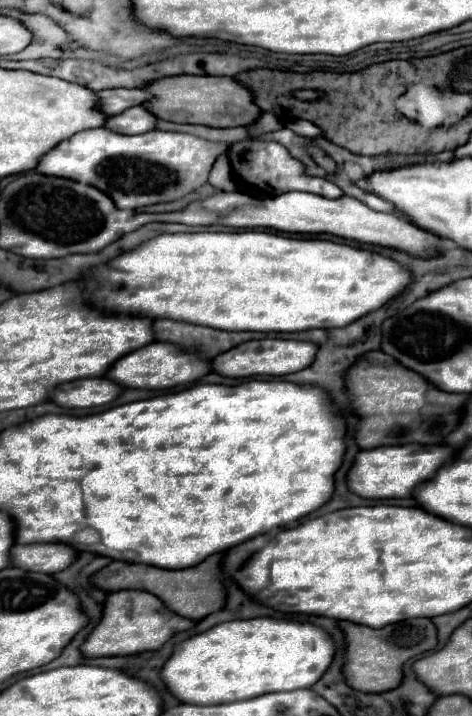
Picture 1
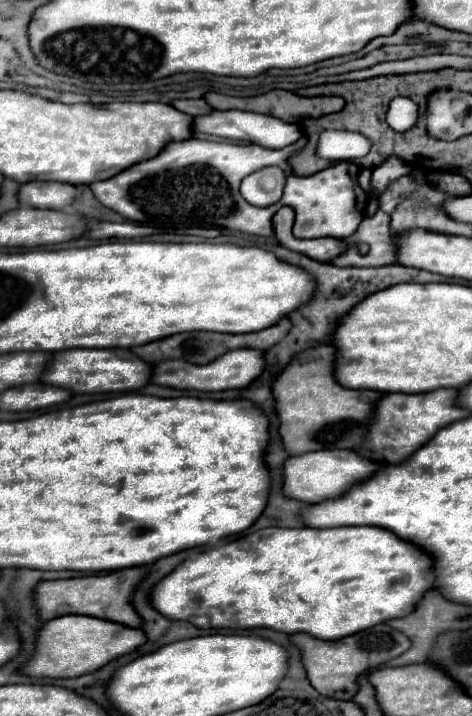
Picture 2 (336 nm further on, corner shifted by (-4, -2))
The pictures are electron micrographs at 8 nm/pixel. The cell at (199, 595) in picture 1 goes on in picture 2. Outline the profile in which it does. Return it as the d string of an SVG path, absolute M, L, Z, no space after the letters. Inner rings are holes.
M143 568L119 570L99 576L81 576L81 578L69 578L69 580L45 580L35 586L35 604L37 614L41 620L51 620L65 614L83 614L103 620L113 620L123 626L141 626L141 618L133 612L129 606L129 596L135 588L135 584L141 580Z

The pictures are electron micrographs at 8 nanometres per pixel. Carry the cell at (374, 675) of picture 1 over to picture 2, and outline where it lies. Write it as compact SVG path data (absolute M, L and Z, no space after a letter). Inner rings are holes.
M377 624L373 628L361 630L353 636L345 636L341 640L317 640L309 634L291 634L289 642L295 644L301 652L301 662L303 662L305 674L309 678L309 684L321 696L339 698L339 700L353 698L353 692L357 692L357 676L359 674L401 656L411 646L409 638L405 638L401 632L393 630L387 624Z

